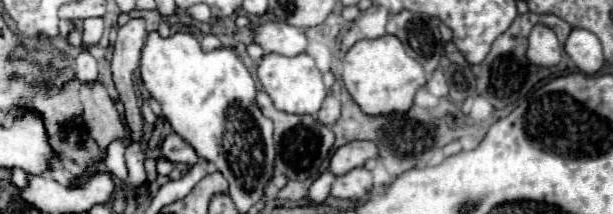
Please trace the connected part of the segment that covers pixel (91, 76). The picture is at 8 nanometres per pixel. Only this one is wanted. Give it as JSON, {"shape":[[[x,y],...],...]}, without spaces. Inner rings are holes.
{"shape":[[[82,52],[76,58],[73,69],[78,73],[78,79],[80,81],[88,82],[88,84],[98,82],[98,66],[96,66],[96,60],[88,52]]]}

